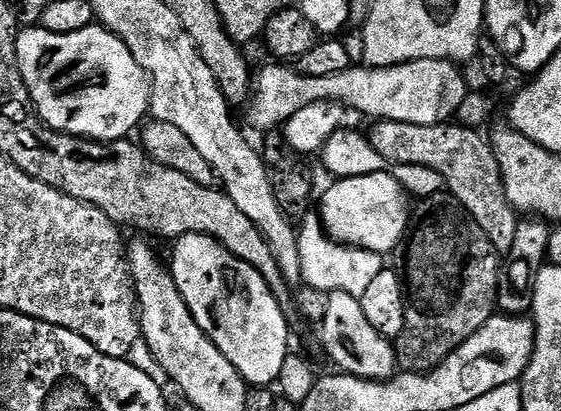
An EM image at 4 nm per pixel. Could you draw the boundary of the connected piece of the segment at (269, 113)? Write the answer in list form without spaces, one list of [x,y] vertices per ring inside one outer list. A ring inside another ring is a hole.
[[[412,59],[409,63],[400,63],[394,67],[371,67],[368,65],[351,65],[343,73],[331,73],[331,77],[307,77],[289,65],[273,65],[256,72],[251,83],[251,94],[247,100],[249,123],[258,127],[261,133],[268,133],[280,128],[288,119],[295,117],[299,109],[307,109],[319,101],[340,103],[346,109],[358,111],[361,115],[370,115],[370,120],[403,121],[407,125],[439,125],[448,123],[460,110],[463,97],[467,93],[465,79],[456,62],[447,59]]]

